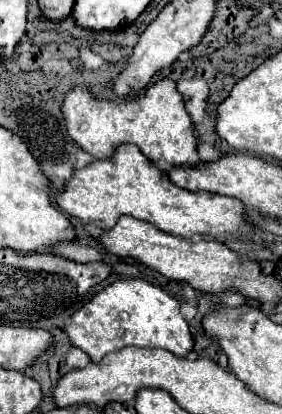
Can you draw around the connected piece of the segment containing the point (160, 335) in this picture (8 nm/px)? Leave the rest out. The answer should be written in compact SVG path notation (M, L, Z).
M141 278L117 280L97 292L81 310L69 318L65 330L73 346L87 352L93 362L101 362L105 354L125 346L163 348L179 358L185 358L193 350L193 338L185 318L181 316L179 302L163 288L153 286Z

